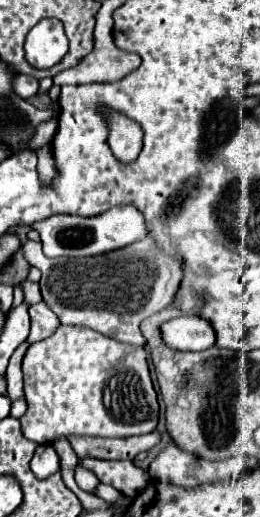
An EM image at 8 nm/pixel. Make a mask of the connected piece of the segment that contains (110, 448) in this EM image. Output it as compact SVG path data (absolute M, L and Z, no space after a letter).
M162 433L126 437L126 439L72 439L70 445L78 457L96 459L134 459L140 451L150 451L162 441Z

